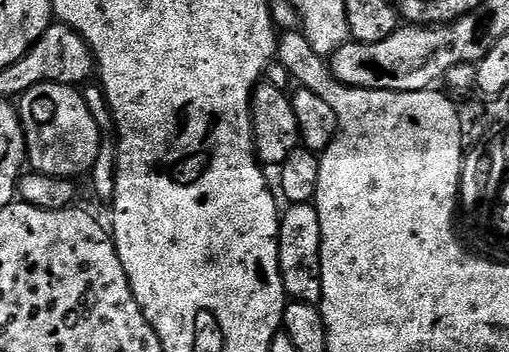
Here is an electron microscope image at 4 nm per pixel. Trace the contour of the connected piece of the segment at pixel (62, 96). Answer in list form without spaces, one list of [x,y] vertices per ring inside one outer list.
[[[39,85],[30,91],[26,91],[23,97],[19,98],[18,108],[20,117],[24,121],[24,134],[26,143],[31,147],[30,161],[35,172],[43,173],[46,176],[57,178],[80,179],[80,176],[87,174],[96,165],[100,154],[100,139],[102,128],[96,122],[90,106],[84,102],[84,97],[71,85]]]

